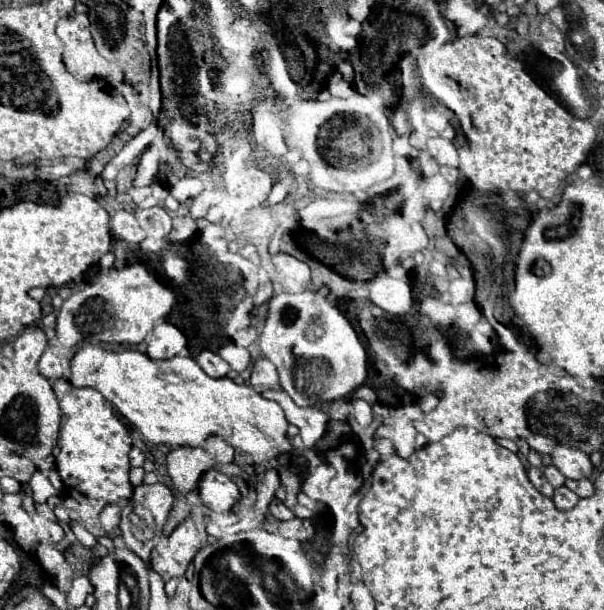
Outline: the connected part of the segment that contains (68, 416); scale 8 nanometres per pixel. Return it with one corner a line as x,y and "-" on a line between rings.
58,378
54,384
54,390
58,396
58,403
62,411
62,421
59,430
57,446
58,454
56,454
56,468
58,474
64,482
64,486
72,486
78,492
82,492
84,496
88,496
90,500
102,500
102,502
116,502
122,509
130,502
132,497
133,485
129,480
131,468
138,466
130,466
129,452
132,448
132,436
130,432
124,428
124,424
114,416
112,404
96,390
96,388
74,388
70,386
66,380

